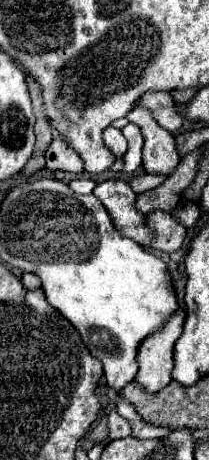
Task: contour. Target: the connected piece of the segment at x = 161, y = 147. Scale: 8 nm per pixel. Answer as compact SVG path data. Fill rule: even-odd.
M134 107L126 119L136 123L144 135L144 151L142 151L142 167L152 175L172 175L176 165L180 163L180 155L174 145L174 135L162 129L144 107Z

